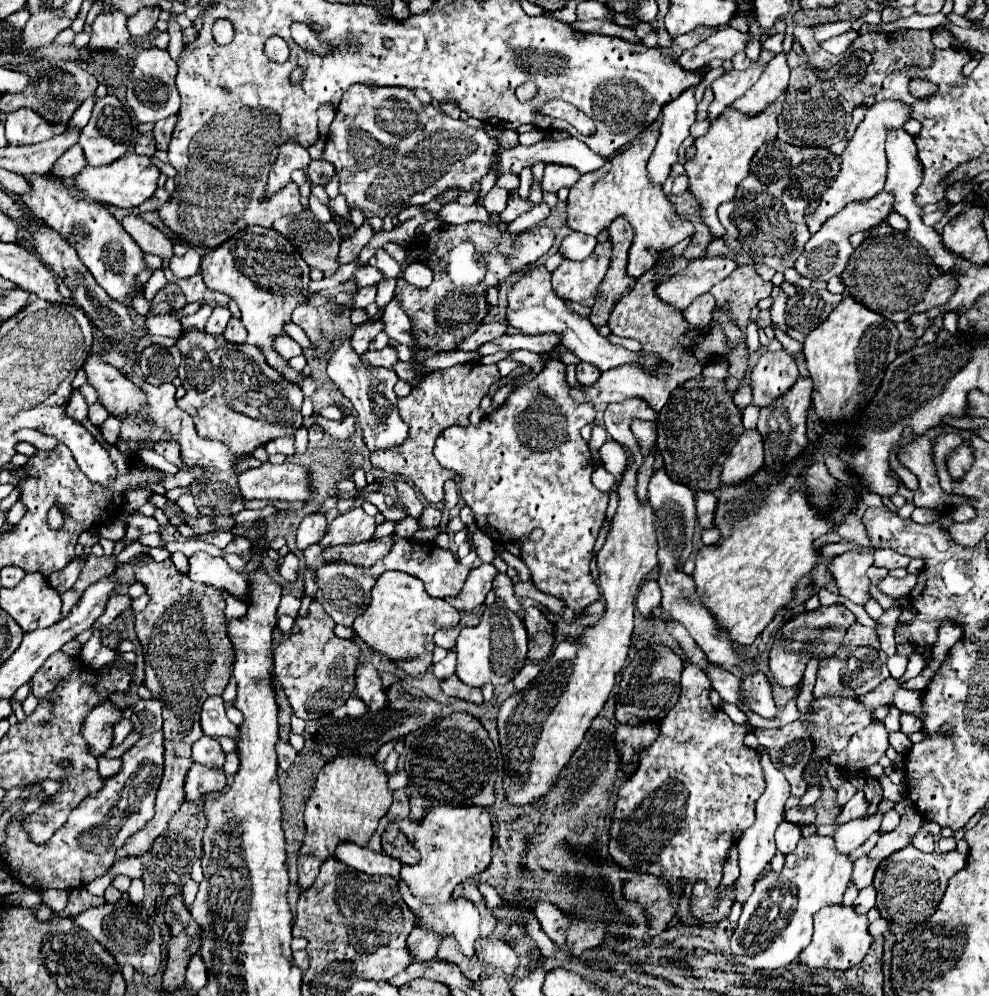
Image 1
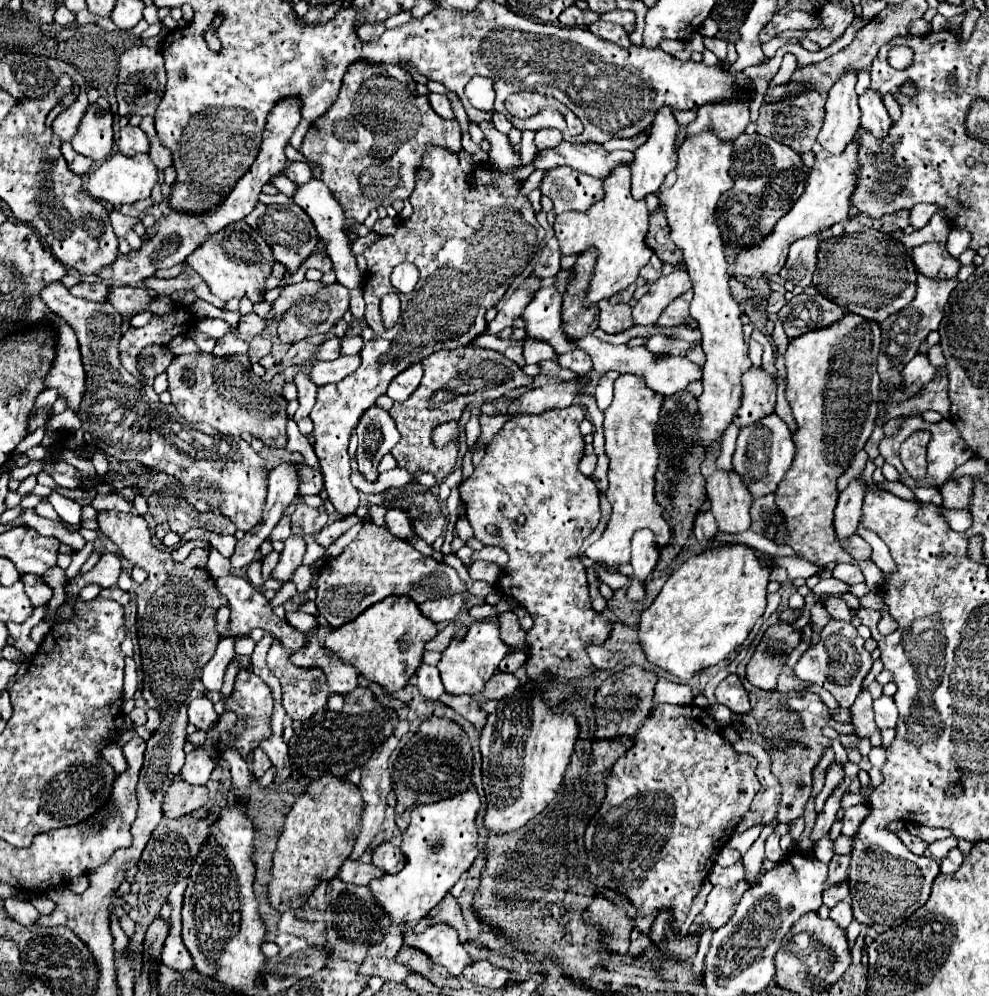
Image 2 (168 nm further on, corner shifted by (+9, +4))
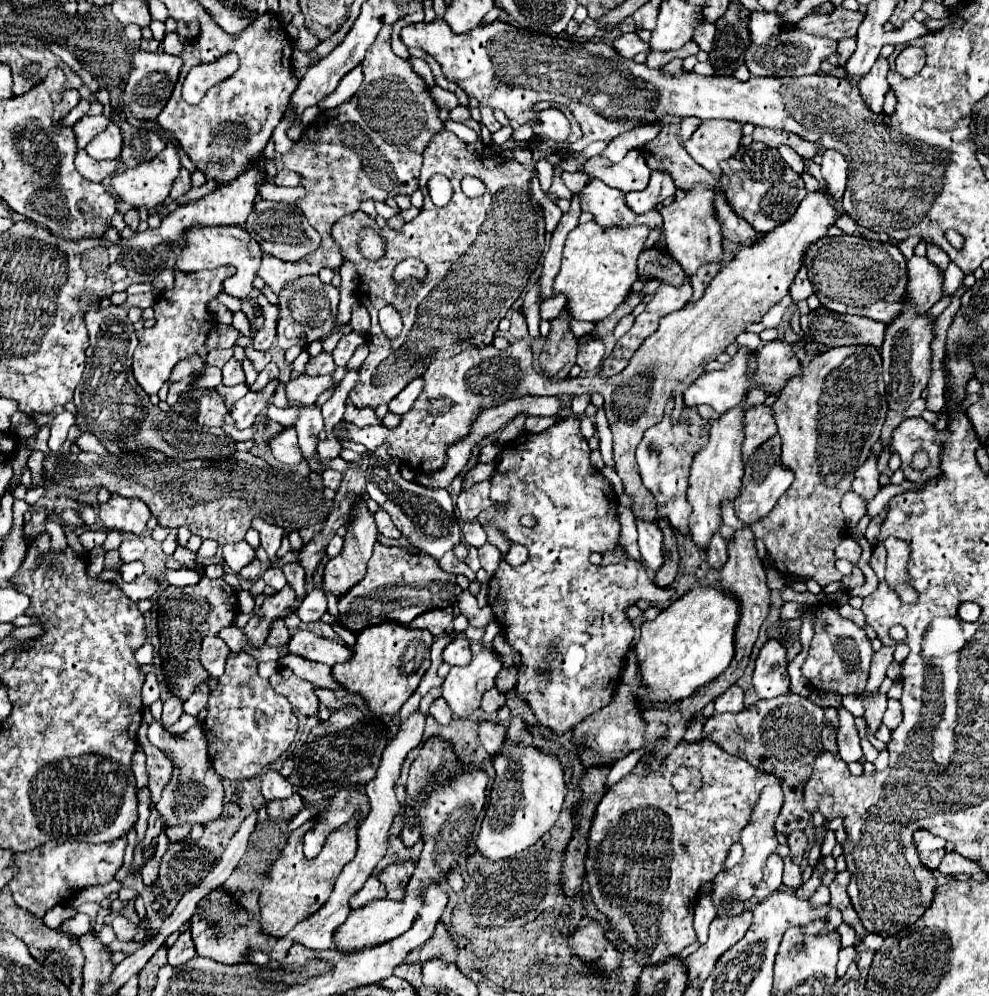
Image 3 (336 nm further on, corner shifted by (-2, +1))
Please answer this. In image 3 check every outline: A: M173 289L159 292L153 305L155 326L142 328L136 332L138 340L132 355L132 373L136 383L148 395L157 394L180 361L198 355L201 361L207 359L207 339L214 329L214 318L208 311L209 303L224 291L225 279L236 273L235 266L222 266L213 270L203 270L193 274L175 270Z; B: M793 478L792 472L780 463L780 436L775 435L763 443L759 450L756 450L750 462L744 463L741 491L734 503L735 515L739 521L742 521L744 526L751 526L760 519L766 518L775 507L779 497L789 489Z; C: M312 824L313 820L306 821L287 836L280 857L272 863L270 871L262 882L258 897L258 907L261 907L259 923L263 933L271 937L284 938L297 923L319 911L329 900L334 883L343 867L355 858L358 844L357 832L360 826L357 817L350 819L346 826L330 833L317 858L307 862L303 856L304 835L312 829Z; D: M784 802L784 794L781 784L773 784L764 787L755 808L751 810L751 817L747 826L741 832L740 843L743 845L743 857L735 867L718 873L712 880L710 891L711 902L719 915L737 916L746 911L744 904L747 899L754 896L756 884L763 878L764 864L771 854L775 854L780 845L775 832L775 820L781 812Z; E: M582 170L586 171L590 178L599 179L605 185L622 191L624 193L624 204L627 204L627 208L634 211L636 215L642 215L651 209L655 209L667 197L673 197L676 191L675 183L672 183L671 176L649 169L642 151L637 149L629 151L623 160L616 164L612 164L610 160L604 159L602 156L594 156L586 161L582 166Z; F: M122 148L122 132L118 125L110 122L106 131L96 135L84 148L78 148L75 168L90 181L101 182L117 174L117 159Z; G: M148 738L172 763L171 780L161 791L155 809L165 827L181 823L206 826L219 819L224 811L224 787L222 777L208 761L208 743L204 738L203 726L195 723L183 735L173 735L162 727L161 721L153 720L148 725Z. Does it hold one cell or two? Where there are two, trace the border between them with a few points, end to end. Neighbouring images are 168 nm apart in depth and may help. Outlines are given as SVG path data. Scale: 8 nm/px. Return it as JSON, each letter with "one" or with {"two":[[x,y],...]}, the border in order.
{"A":"one","B":"one","C":"one","D":"one","E":{"two":[[652,171],[649,181],[644,188],[632,190],[624,194]]},"F":{"two":[[84,148],[94,158],[116,160]]},"G":"one"}

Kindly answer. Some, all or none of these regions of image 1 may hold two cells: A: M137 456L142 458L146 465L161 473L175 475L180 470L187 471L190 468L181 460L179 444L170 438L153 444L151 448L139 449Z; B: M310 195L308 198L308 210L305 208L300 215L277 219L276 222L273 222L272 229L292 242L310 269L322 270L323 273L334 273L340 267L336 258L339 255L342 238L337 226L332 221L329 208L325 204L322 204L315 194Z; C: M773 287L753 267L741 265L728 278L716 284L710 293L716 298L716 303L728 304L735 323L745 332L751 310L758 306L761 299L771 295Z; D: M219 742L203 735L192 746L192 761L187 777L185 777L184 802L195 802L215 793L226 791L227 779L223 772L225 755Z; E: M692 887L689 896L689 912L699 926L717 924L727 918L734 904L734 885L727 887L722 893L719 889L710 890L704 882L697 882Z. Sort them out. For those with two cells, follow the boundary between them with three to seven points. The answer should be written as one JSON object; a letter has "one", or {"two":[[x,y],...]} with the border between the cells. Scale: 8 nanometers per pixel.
{"A":{"two":[[151,448],[159,453],[171,466],[174,464],[179,470]]},"B":{"two":[[308,210],[321,221],[331,221]]},"C":"one","D":{"two":[[194,763],[198,762],[202,765],[221,769]]},"E":"one"}

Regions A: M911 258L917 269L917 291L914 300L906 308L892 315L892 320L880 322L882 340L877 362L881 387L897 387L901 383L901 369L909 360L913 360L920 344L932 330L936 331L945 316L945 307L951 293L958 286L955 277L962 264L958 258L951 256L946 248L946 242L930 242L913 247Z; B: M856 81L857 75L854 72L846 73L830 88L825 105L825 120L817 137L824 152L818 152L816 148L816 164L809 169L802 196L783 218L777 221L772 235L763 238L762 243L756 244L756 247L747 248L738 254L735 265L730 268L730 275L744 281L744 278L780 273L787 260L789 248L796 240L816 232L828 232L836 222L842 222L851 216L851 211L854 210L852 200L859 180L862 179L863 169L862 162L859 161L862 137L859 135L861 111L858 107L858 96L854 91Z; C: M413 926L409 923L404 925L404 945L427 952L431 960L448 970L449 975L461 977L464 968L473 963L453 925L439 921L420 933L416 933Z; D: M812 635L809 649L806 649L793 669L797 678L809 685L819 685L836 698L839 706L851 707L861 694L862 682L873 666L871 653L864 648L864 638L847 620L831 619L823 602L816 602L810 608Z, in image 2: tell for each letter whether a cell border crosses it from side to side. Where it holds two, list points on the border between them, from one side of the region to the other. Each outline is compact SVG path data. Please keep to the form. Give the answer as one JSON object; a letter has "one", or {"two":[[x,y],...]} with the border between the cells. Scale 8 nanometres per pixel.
{"A":{"two":[[917,273],[921,272],[932,278],[955,277]]},"B":{"two":[[858,133],[840,152],[824,151]]},"C":"one","D":{"two":[[830,618],[821,630],[820,637],[809,648]]}}

